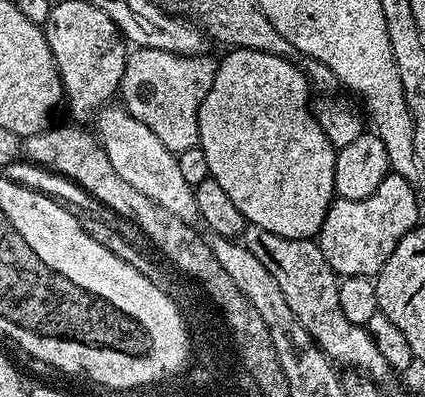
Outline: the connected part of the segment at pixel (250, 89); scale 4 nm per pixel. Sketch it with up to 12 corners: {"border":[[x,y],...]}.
{"border":[[231,48],[198,116],[252,225],[317,234],[335,148],[288,59]]}

